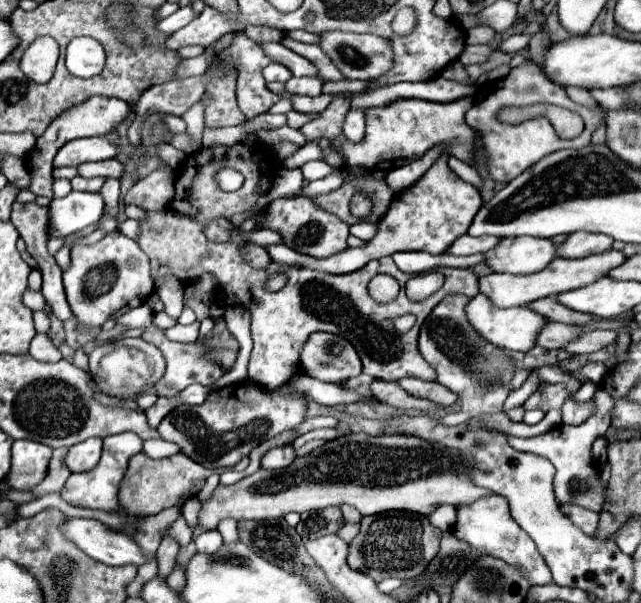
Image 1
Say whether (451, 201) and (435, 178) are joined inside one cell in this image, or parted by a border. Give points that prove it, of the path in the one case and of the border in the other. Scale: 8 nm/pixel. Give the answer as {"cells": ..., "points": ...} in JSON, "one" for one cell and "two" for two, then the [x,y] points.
{"cells":"one","points":[[448,188]]}

